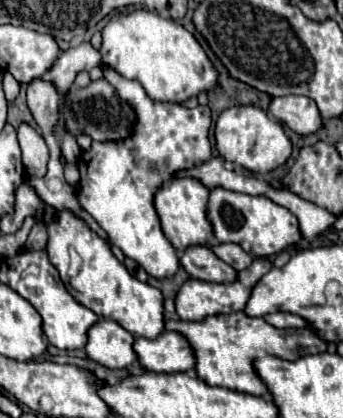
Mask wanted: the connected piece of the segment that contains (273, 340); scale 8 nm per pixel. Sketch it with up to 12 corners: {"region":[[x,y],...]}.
{"region":[[243,311],[199,323],[187,337],[207,385],[269,397],[253,359],[323,353],[309,329],[283,331]]}

